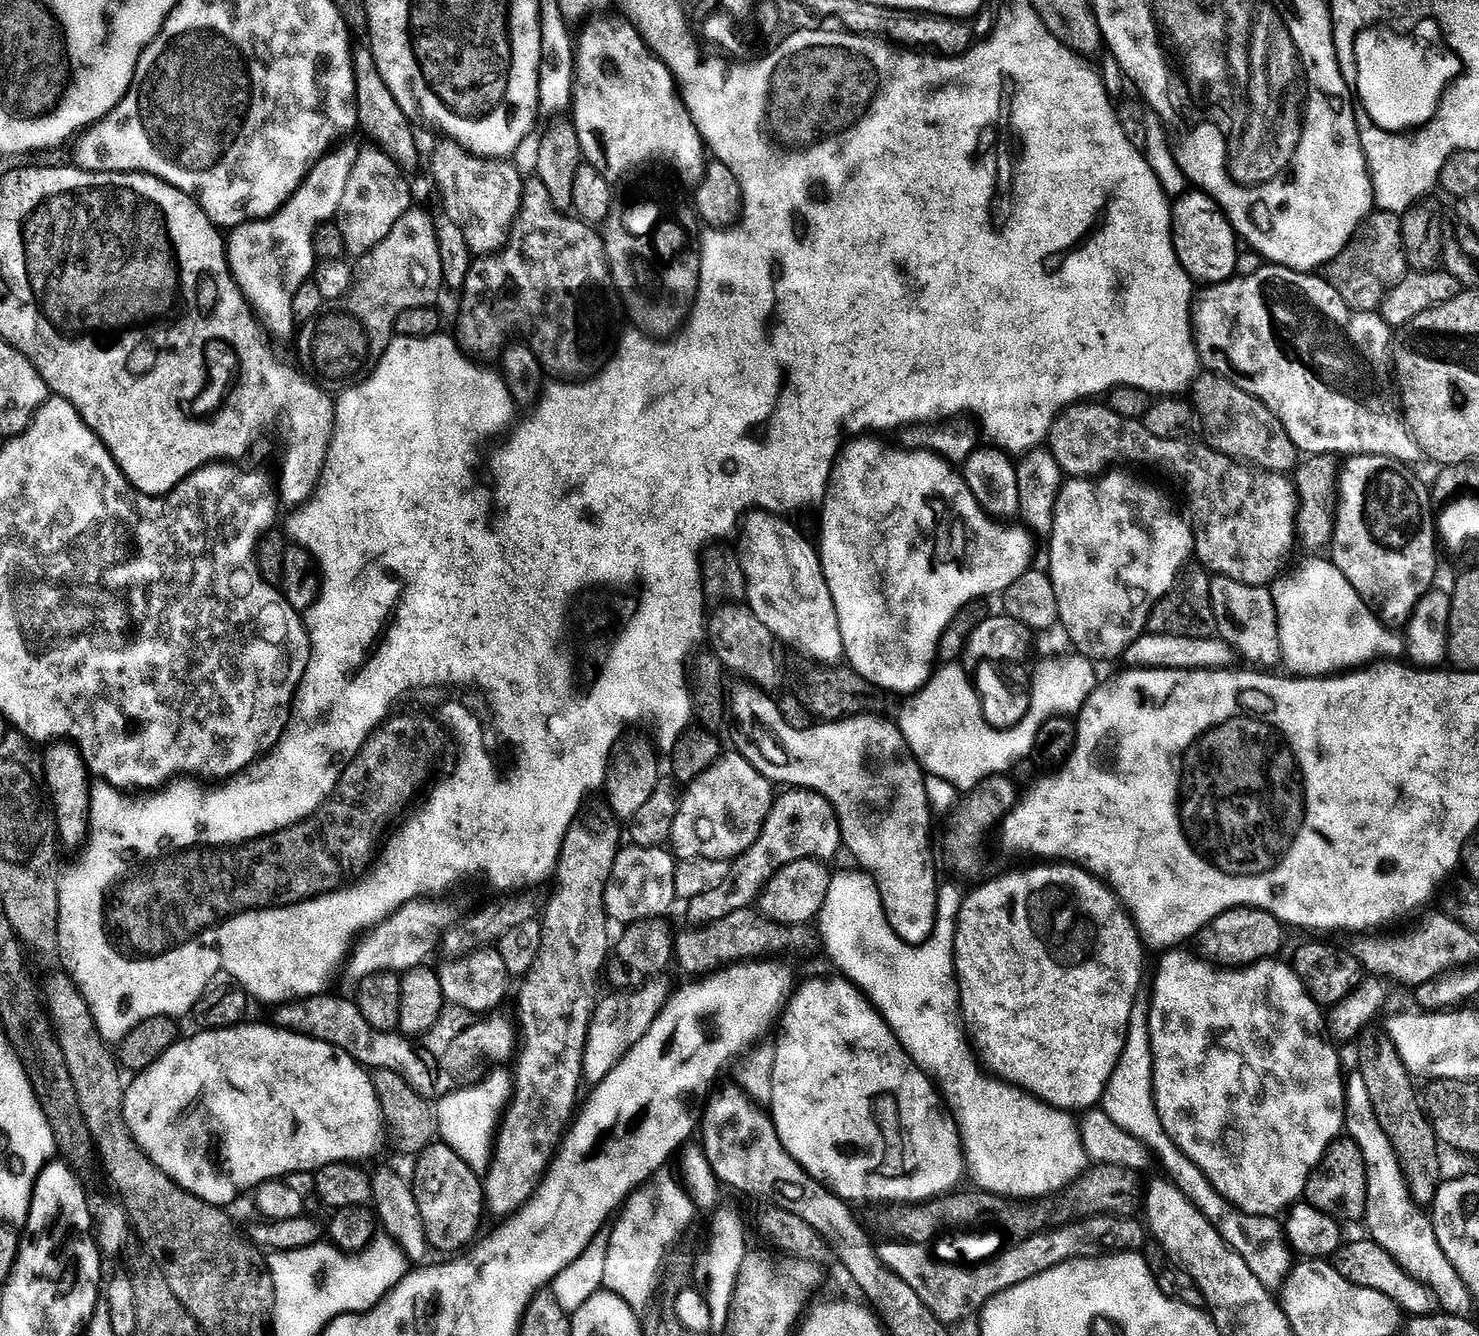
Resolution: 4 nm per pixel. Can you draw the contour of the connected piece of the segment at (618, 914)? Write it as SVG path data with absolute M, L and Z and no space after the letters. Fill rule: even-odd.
M635 844L629 845L630 848L617 851L614 858L610 879L606 883L606 892L604 894L604 905L609 919L622 922L621 924L630 925L631 923L646 918L661 917L666 914L672 904L677 903L675 888L675 870L678 863L677 857L665 847L652 846L642 847ZM626 874L628 874L628 882L630 880L638 880L640 886L638 890L642 890L640 894L628 894L628 906L634 904L634 908L620 908L620 896L618 896L618 884L626 882ZM639 906L653 906L652 908L640 908Z

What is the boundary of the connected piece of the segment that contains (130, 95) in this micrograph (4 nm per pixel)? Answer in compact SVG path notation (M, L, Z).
M129 91L124 97L127 98L130 106L124 106L124 112L132 110L132 124L130 120L120 118L122 114L116 114L118 118L110 120L101 120L97 125L87 131L86 136L90 140L90 152L98 152L100 154L100 162L97 171L102 174L116 174L112 172L148 172L152 176L156 176L160 180L164 180L172 187L178 189L178 192L188 193L190 190L200 190L200 174L190 174L184 172L172 164L168 164L168 157L160 148L158 142L148 140L146 132L142 130L140 122L138 122L138 105L140 95L137 92Z

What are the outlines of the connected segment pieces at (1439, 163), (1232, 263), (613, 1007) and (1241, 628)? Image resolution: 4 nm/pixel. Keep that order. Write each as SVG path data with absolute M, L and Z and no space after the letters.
M1430 118L1426 124L1428 130L1421 125L1412 136L1391 135L1378 126L1368 126L1368 124L1361 127L1360 141L1362 142L1364 157L1367 158L1368 171L1372 173L1374 202L1381 211L1402 214L1413 204L1425 199L1436 184L1439 185L1444 174L1445 164L1454 155L1456 140L1450 136L1448 128L1442 128L1442 126L1438 128L1438 122L1435 120Z
M1207 191L1188 192L1177 200L1175 197L1172 204L1172 241L1176 247L1180 265L1193 281L1200 283L1201 280L1201 285L1211 286L1221 284L1237 275L1236 230Z
M662 982L648 984L632 994L605 996L597 1003L583 1050L583 1081L595 1086L608 1077L618 1062L645 1036L657 1015L664 1009L670 988Z
M1217 574L1210 578L1210 582L1212 604L1217 608L1221 607L1224 595L1228 612L1237 623L1234 626L1221 623L1218 628L1221 639L1229 647L1232 645L1246 659L1256 664L1279 665L1282 659L1282 646L1279 638L1280 619L1277 618L1277 608L1271 589L1267 585L1246 584Z

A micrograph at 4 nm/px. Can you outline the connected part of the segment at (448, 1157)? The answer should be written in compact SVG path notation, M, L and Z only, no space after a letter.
M451 1151L444 1152L437 1158L426 1161L422 1168L424 1173L438 1178L442 1195L436 1195L430 1190L427 1194L421 1193L418 1202L429 1247L435 1251L438 1249L454 1254L457 1253L454 1251L464 1247L475 1236L482 1214L485 1215L484 1186L481 1177L477 1176L477 1171L471 1165Z

